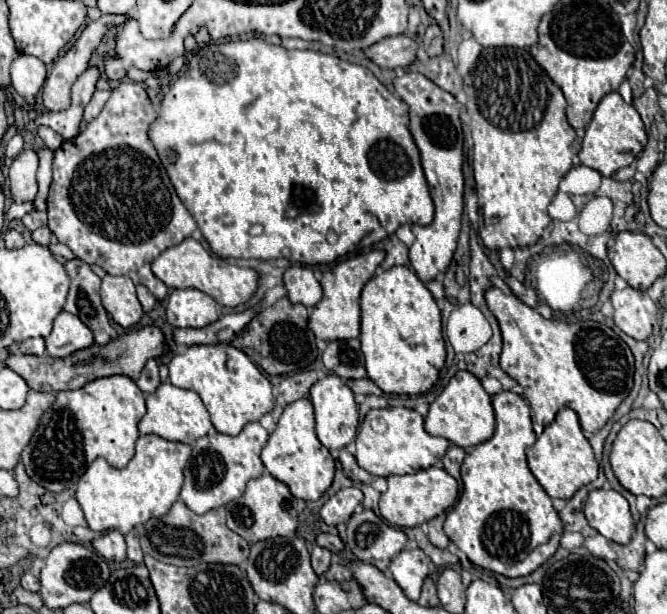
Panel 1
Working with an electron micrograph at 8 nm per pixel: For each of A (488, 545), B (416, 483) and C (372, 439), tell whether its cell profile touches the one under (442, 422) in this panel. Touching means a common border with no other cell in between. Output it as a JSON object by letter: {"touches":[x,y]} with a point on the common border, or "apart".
{"A":{"touches":[494,426]},"B":"apart","C":{"touches":[432,434]}}

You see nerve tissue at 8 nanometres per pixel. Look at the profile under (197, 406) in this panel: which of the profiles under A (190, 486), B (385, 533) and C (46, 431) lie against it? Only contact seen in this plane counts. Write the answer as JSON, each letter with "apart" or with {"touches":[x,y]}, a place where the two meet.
{"A":{"touches":[202,436]},"B":"apart","C":{"touches":[143,415]}}

